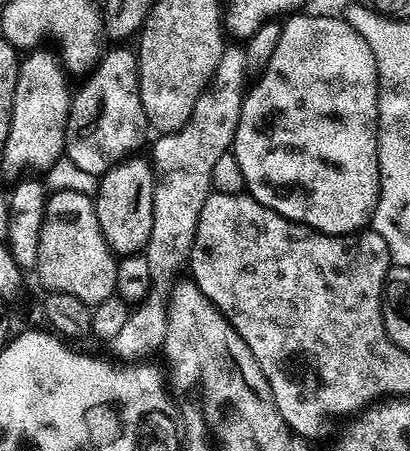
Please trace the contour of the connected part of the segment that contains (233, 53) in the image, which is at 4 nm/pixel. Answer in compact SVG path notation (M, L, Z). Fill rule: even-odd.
M225 47L216 67L216 75L198 102L194 102L194 114L190 114L186 126L177 132L165 132L155 137L157 140L152 144L152 156L150 155L156 181L152 195L154 226L146 245L152 283L149 296L171 296L181 275L180 267L183 269L188 263L202 206L213 191L214 162L218 162L218 158L222 158L222 154L231 149L232 139L238 130L238 118L246 95L244 71L247 68L250 68L250 61L243 47Z

